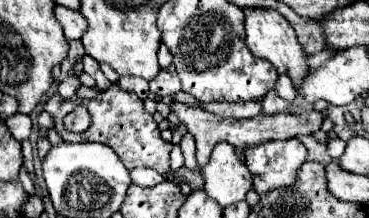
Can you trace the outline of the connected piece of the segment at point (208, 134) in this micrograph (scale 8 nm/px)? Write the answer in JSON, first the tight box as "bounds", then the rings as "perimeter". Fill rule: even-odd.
{"bounds":[165,102,323,190],"perimeter":[[[171,102],[169,104],[171,112],[177,114],[177,118],[187,126],[187,130],[195,136],[195,142],[197,142],[197,170],[189,170],[189,168],[181,168],[177,174],[169,172],[165,176],[165,180],[169,182],[175,182],[175,184],[189,184],[191,190],[199,190],[203,188],[203,174],[201,174],[201,168],[205,166],[205,162],[209,162],[209,156],[211,156],[211,150],[215,144],[219,142],[229,142],[233,146],[253,146],[253,144],[261,144],[261,142],[267,142],[267,140],[287,140],[287,138],[293,138],[293,136],[301,136],[301,134],[313,134],[315,130],[319,130],[321,126],[321,120],[323,120],[323,114],[317,112],[317,110],[309,110],[305,114],[299,114],[299,116],[293,116],[293,114],[259,114],[255,118],[245,118],[245,120],[235,120],[235,118],[221,118],[221,116],[215,116],[215,114],[209,114],[205,112],[203,108],[191,108],[187,104],[181,104],[181,102]]]}

